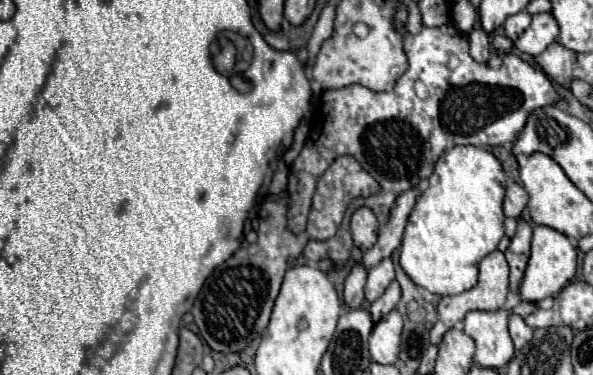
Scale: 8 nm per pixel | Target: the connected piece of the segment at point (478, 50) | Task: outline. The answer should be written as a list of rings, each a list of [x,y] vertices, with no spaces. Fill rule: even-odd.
[[[479,21],[473,25],[471,33],[468,34],[471,43],[471,57],[479,63],[487,63],[489,59],[489,35],[480,27]]]

